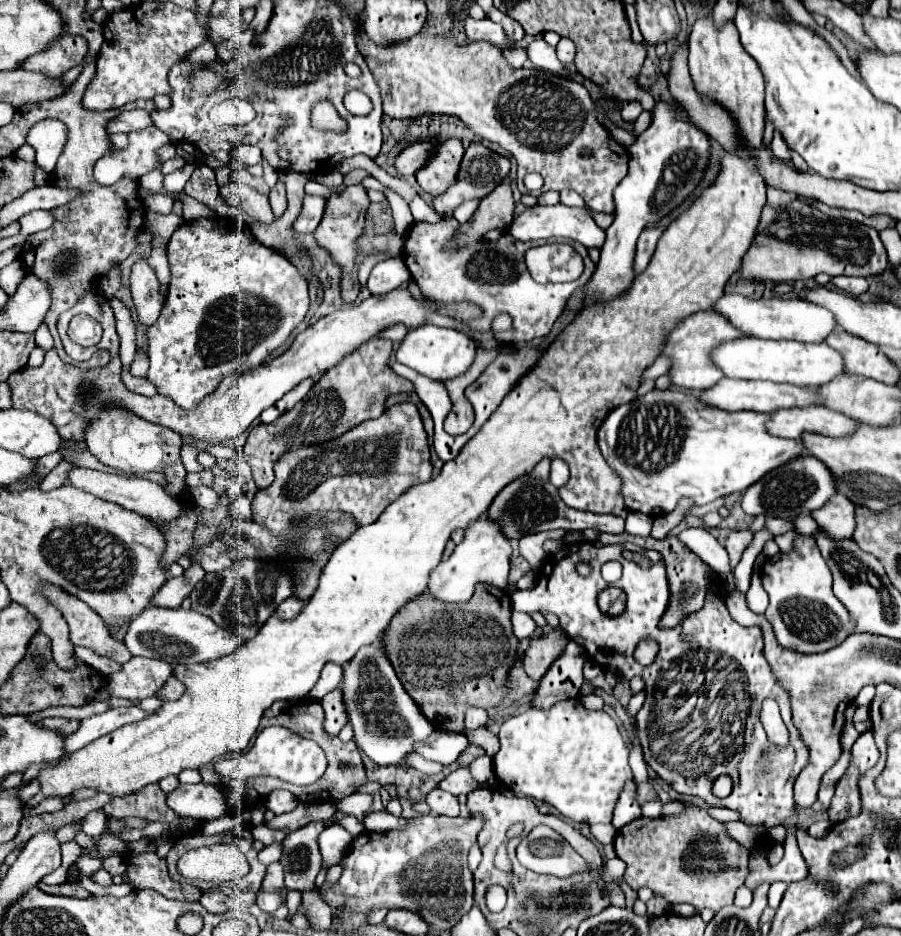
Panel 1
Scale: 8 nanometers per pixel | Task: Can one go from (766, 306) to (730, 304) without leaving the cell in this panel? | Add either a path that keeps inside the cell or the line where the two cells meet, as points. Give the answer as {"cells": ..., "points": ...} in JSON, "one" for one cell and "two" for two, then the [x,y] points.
{"cells":"one","points":[[748,308]]}

